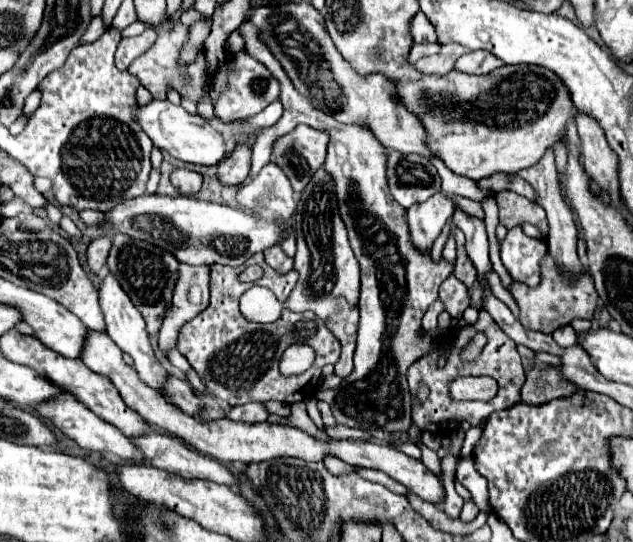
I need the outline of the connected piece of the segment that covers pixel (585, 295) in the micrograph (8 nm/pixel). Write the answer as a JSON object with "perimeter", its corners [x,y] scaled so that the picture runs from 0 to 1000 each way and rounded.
{"perimeter":[[[864,469],[853,485],[856,518],[850,530],[834,530],[828,522],[809,518],[806,526],[806,544],[818,559],[821,581],[818,592],[840,611],[856,611],[856,614],[872,614],[882,603],[897,600],[904,589],[926,589],[935,592],[938,576],[946,554],[945,542],[937,524],[937,517],[929,502],[923,502],[916,511],[904,518],[918,522],[900,522],[900,515],[882,494],[872,474]]]}

